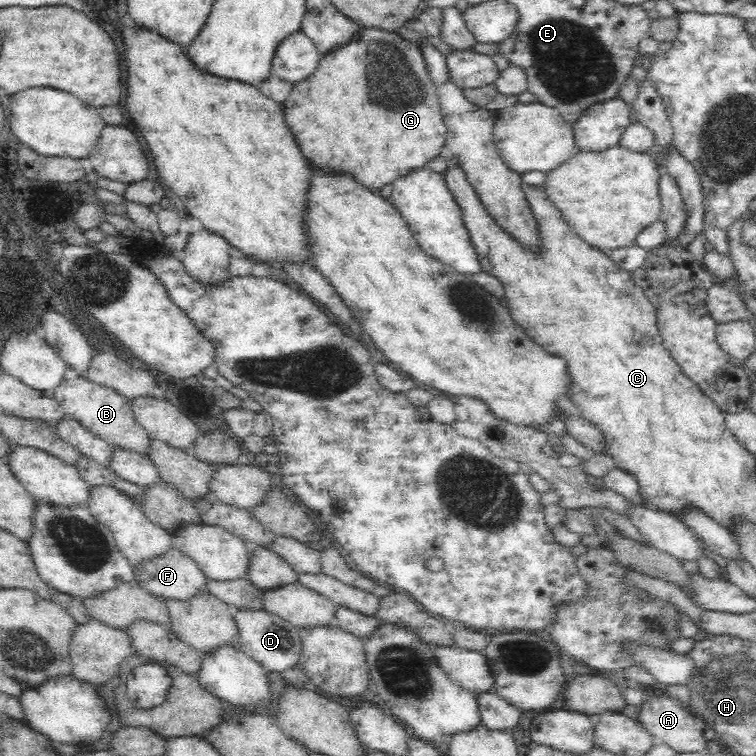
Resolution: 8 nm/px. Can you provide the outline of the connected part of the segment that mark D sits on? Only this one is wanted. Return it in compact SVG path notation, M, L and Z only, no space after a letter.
M239 608L234 613L238 632L234 644L259 662L267 672L297 670L301 658L301 638L298 627L284 617L262 609Z

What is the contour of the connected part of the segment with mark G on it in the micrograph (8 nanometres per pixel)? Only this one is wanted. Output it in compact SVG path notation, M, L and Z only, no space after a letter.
M361 27L350 40L321 53L318 68L312 75L293 84L282 107L286 124L304 156L314 158L314 162L324 166L348 170L372 190L445 154L447 128L422 47L398 31Z

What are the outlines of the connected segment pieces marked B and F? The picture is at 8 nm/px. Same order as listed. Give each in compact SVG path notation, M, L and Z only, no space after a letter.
M82 375L78 378L63 378L61 383L53 388L51 395L62 406L66 416L79 421L107 444L146 454L150 437L146 429L136 421L129 399L113 388L96 384Z
M170 547L160 556L133 566L137 585L158 598L187 599L204 590L206 576L187 555Z

